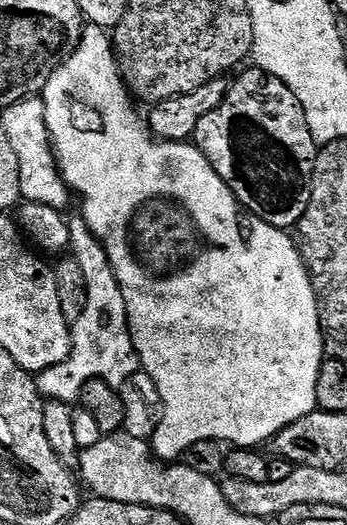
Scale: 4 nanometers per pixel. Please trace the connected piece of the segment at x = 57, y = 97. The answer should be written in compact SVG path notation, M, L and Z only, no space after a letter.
M86 25L75 53L65 59L65 64L54 72L49 83L45 85L43 101L45 119L61 175L70 189L76 193L78 190L85 201L85 212L94 227L91 228L109 253L117 281L125 291L133 346L137 349L140 365L144 373L150 374L161 389L165 412L159 432L151 439L154 453L165 460L177 460L180 459L177 458L180 454L188 455L193 446L203 440L223 440L237 448L257 448L262 445L260 442L268 443L283 428L318 409L317 385L321 376L321 365L327 360L327 343L321 324L321 303L317 301L317 289L313 287L313 277L305 266L305 259L301 257L298 243L292 237L289 239L290 235L286 231L272 226L264 218L254 217L253 234L248 234L241 227L243 207L237 201L237 195L225 183L221 173L213 167L208 156L189 142L171 142L155 137L150 123L133 107L134 99L129 87L125 85L113 49L113 39L102 27Z

